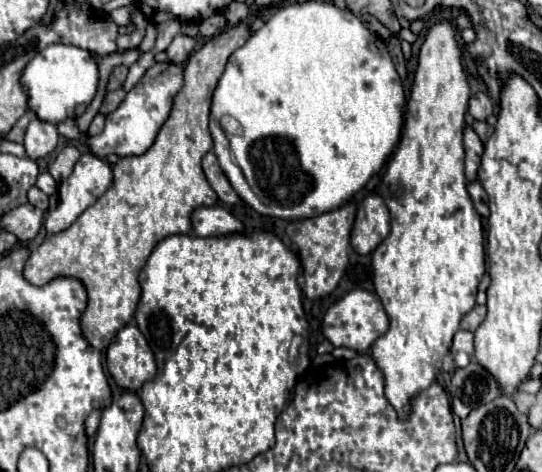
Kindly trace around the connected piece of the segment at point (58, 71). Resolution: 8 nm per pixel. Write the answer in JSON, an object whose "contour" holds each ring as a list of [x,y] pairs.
{"contour":[[[50,45],[36,53],[20,75],[24,93],[28,95],[28,107],[44,123],[58,125],[66,119],[78,119],[96,95],[98,67],[90,51],[74,45]]]}

